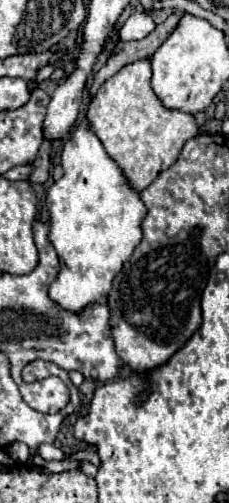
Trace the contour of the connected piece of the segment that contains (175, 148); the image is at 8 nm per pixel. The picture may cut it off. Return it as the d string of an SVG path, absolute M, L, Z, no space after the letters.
M148 57L128 63L98 89L88 107L88 119L94 133L106 147L108 155L118 161L130 179L130 185L138 191L150 185L162 169L168 169L178 159L184 143L198 133L194 115L166 109L154 95L150 79L152 69Z

